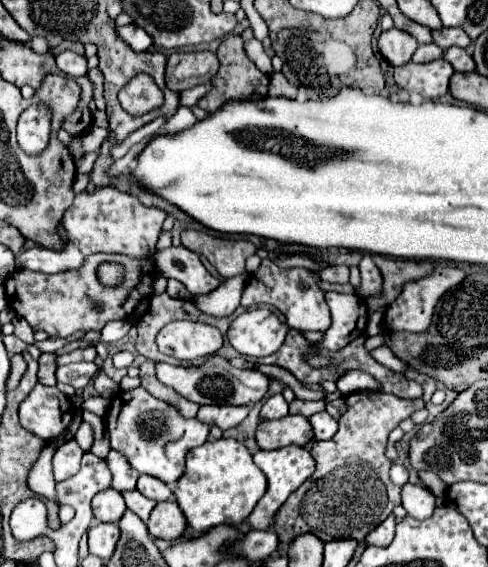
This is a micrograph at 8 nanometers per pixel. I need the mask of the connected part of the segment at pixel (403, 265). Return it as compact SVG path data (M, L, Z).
M374 255L372 257L376 267L380 269L382 277L384 277L384 287L382 287L382 295L380 297L368 297L366 305L368 305L368 313L376 311L382 305L390 305L398 295L400 295L400 287L408 281L418 281L426 275L430 275L434 271L434 263L432 261L420 261L420 263L408 263L406 259L388 259L382 255Z

